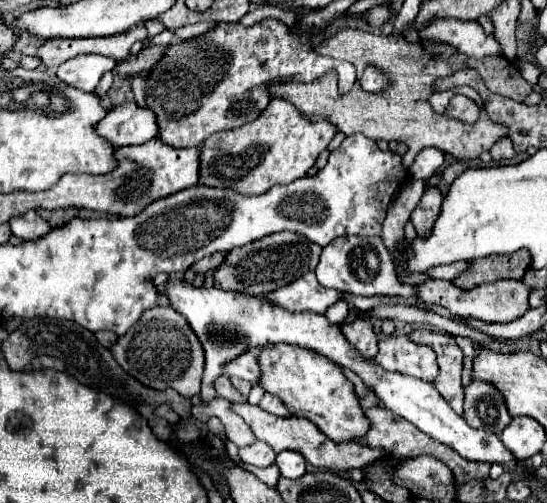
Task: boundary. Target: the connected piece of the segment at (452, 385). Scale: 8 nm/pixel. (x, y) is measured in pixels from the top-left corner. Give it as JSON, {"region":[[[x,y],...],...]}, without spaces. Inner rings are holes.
{"region":[[[415,329],[407,337],[419,345],[429,345],[437,353],[439,375],[433,381],[435,388],[449,402],[455,413],[462,415],[464,405],[464,389],[461,385],[463,351],[455,343],[455,339],[447,333],[427,331],[427,329]]]}

